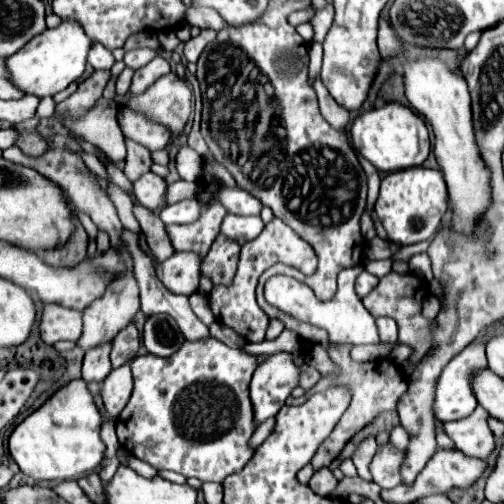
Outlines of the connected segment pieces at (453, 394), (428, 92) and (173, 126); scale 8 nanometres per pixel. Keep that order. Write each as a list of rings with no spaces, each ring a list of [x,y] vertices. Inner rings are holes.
[[[472,342],[460,354],[456,354],[448,366],[442,370],[436,392],[434,392],[434,416],[440,422],[460,420],[474,412],[476,398],[472,396],[468,376],[472,368],[486,368],[488,366],[484,344]]]
[[[420,58],[404,64],[404,88],[410,106],[432,126],[436,138],[434,154],[448,184],[448,194],[454,208],[452,228],[470,234],[478,218],[488,208],[490,180],[488,168],[484,168],[484,162],[480,160],[480,152],[474,142],[470,94],[466,80],[460,72],[452,72],[440,58]]]
[[[174,72],[162,76],[144,92],[140,98],[132,98],[128,108],[140,110],[150,118],[166,124],[172,130],[172,138],[182,132],[188,116],[190,116],[190,98],[192,92],[186,82],[178,80]]]

